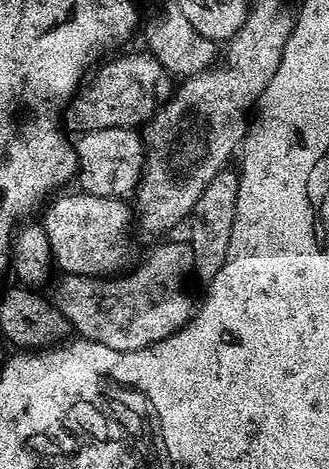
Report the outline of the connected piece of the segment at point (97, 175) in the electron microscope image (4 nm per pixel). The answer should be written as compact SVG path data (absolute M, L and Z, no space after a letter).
M129 126L100 128L85 131L79 138L82 138L76 150L80 166L79 187L85 193L101 198L129 197L140 183L146 163L144 147L139 141L139 131Z

